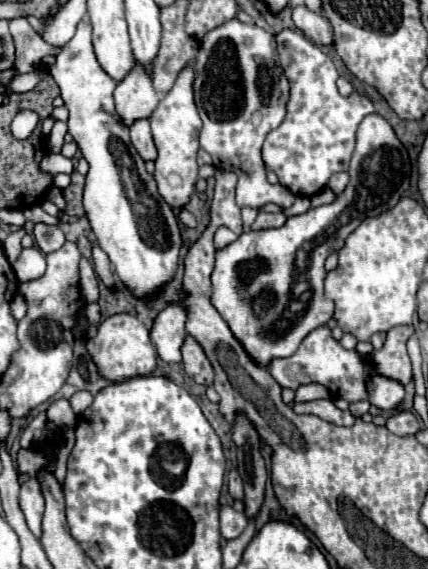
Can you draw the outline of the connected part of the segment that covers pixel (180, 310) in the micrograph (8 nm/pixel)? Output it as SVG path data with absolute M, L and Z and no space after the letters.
M171 303L165 307L151 329L151 341L157 347L157 353L167 363L181 361L181 347L185 341L185 323L187 323L187 309L183 303Z

